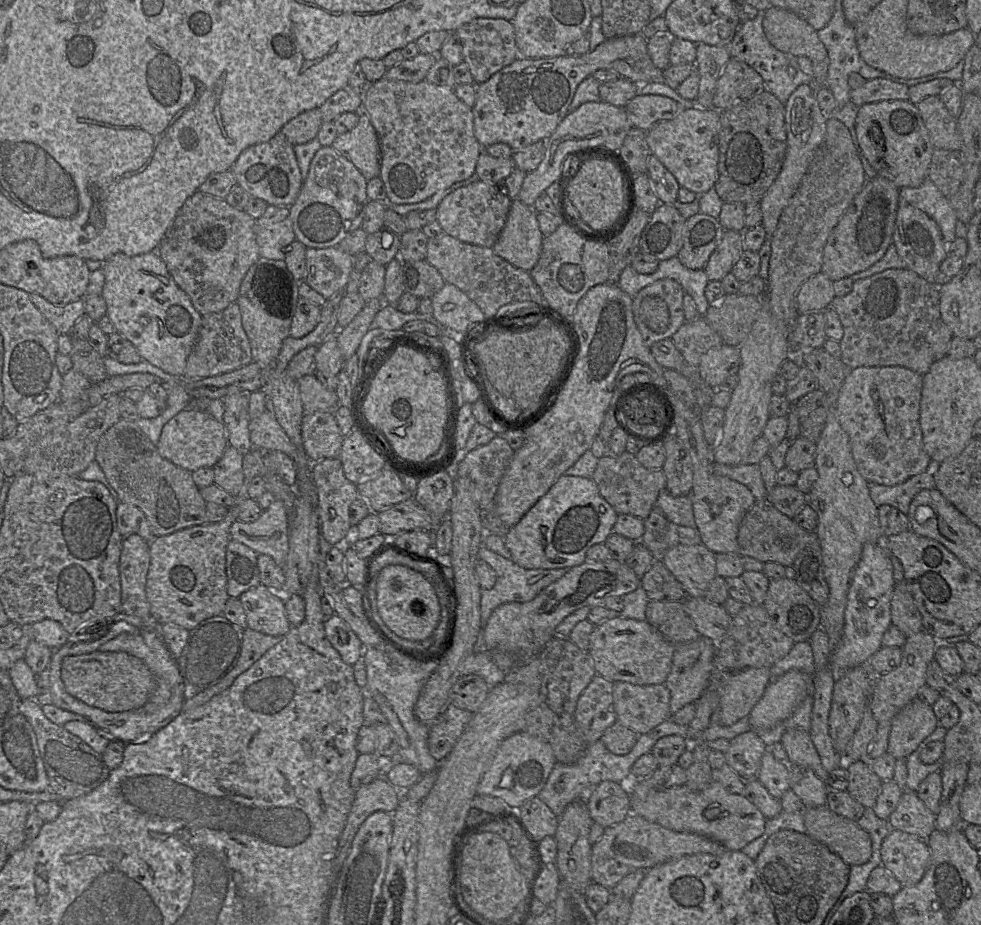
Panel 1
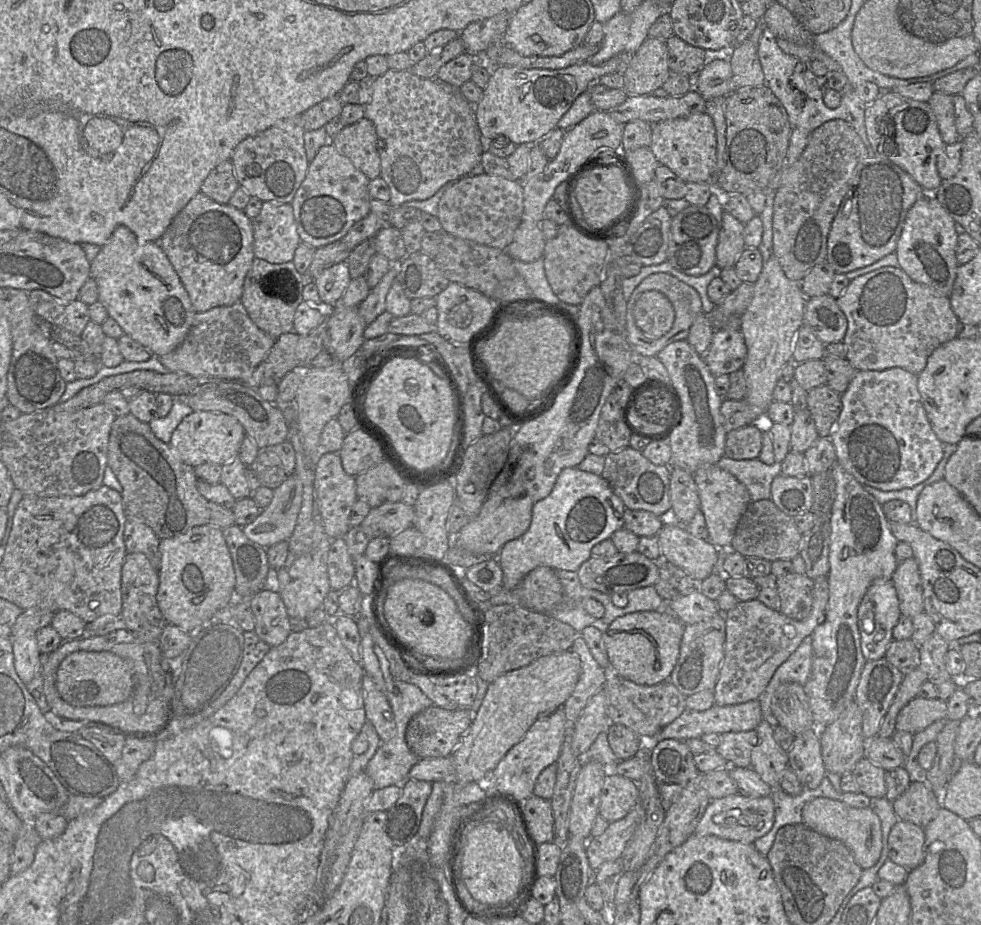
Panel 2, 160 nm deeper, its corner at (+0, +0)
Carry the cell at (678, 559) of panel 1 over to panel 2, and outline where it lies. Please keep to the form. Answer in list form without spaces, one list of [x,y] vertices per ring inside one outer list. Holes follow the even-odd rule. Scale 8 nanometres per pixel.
[[[671,508],[659,516],[662,528],[658,532],[661,560],[682,569],[698,582],[715,573],[719,549],[708,540],[687,532],[671,517]]]

